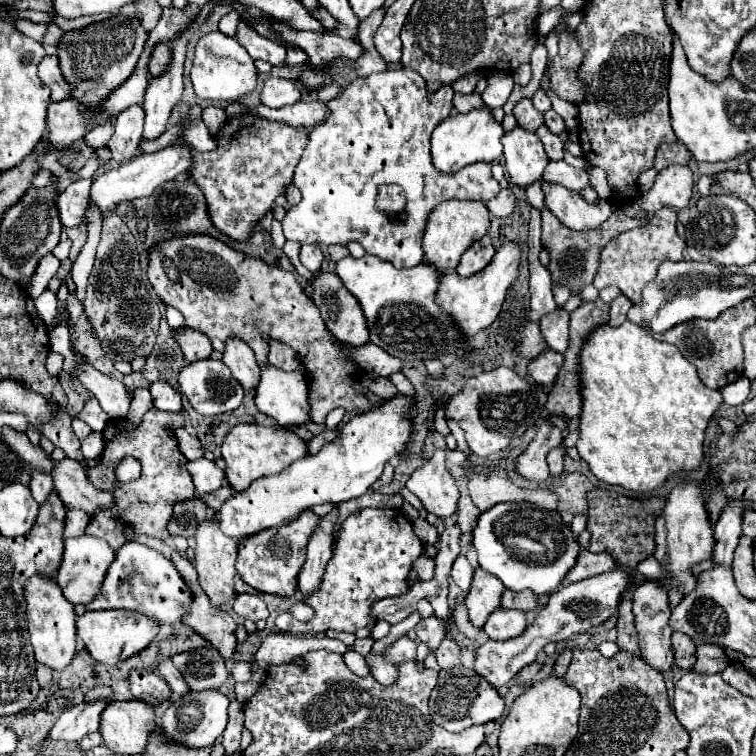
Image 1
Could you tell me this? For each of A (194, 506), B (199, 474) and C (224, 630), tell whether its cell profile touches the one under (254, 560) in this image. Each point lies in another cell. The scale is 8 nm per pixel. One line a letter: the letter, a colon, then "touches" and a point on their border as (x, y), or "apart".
A: apart
B: apart
C: apart

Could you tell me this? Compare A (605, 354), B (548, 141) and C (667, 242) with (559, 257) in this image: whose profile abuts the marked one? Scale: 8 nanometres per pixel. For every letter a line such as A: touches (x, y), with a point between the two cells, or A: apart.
A: apart
B: apart
C: touches (610, 241)

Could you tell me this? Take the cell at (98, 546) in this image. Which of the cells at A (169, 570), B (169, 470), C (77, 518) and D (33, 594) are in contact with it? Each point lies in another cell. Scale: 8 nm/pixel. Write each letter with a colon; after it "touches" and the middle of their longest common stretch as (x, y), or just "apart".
A: touches (102, 579)
B: touches (103, 539)
C: touches (74, 537)
D: touches (62, 592)

